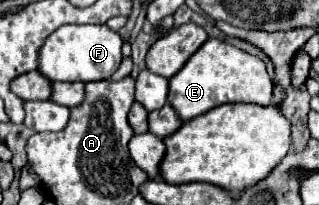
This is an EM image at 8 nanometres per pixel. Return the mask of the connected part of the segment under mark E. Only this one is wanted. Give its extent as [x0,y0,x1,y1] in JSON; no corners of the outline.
[168,39,272,121]

